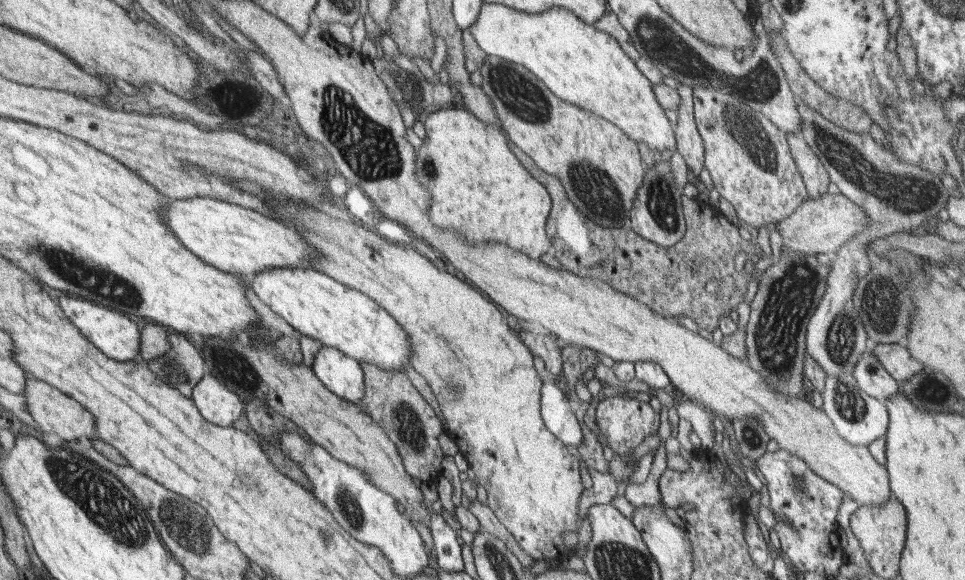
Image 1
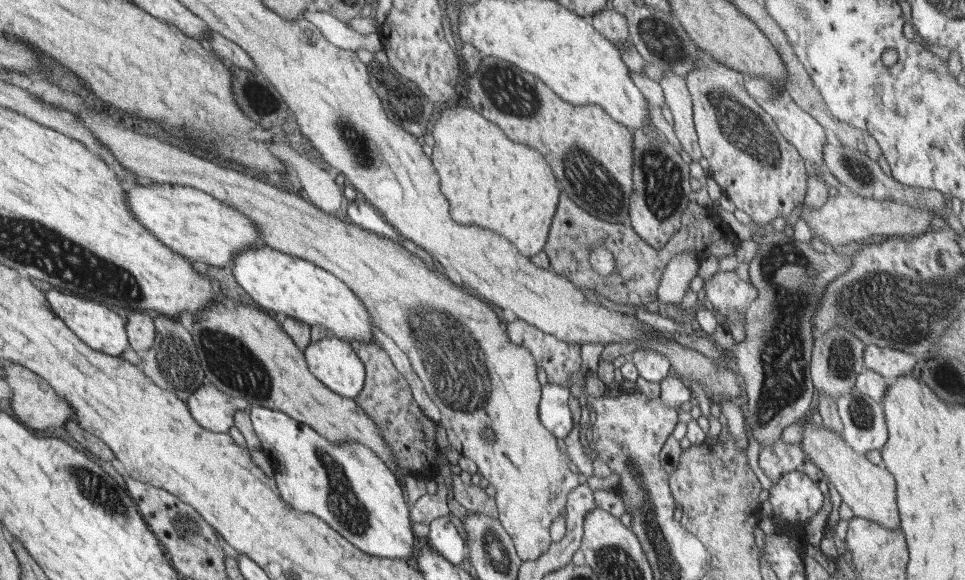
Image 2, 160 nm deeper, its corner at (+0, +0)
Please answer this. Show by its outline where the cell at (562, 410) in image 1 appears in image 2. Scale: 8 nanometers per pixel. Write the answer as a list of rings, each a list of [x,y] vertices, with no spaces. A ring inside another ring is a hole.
[[[550,382],[541,386],[539,400],[540,422],[558,438],[566,438],[573,428],[573,414],[569,407],[570,389]]]

